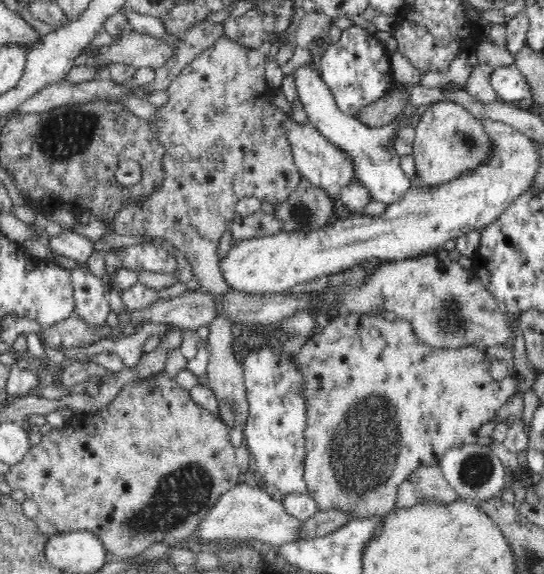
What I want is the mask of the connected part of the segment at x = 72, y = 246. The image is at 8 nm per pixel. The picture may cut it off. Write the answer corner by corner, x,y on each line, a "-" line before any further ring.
65,229
59,236
48,236
48,238
52,250
76,262
86,263
93,254
94,243
87,237
74,233
71,229

